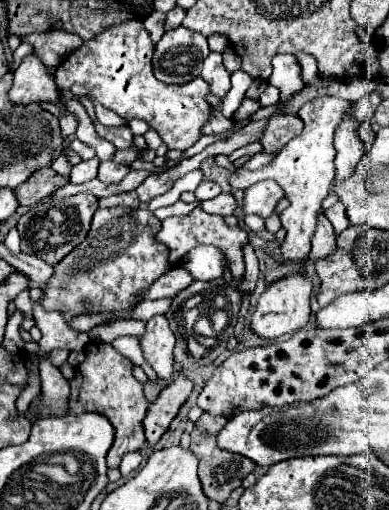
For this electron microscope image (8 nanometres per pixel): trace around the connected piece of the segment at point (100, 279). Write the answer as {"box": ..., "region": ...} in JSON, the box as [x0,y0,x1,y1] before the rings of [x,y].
{"box":[40,208,168,324],"region":[[[118,208],[98,210],[92,220],[92,228],[86,240],[66,254],[56,266],[54,274],[42,290],[44,296],[40,306],[44,310],[56,310],[66,318],[66,324],[80,314],[98,314],[98,312],[116,312],[134,308],[142,294],[168,270],[168,248],[156,240],[160,230],[160,220],[150,210],[130,210],[130,214],[120,214]]]}

